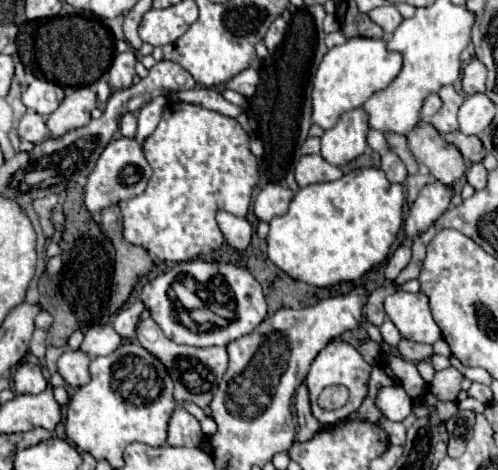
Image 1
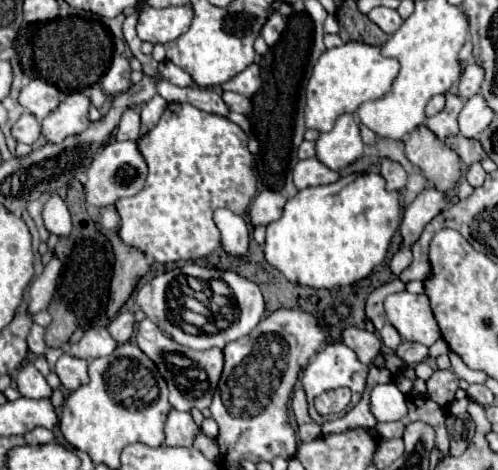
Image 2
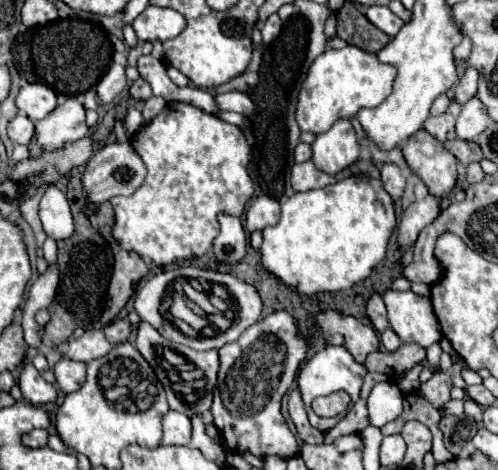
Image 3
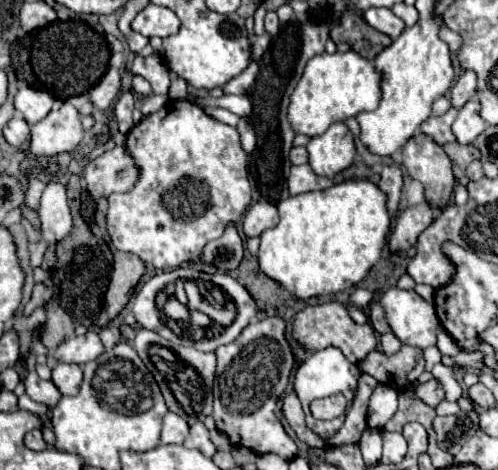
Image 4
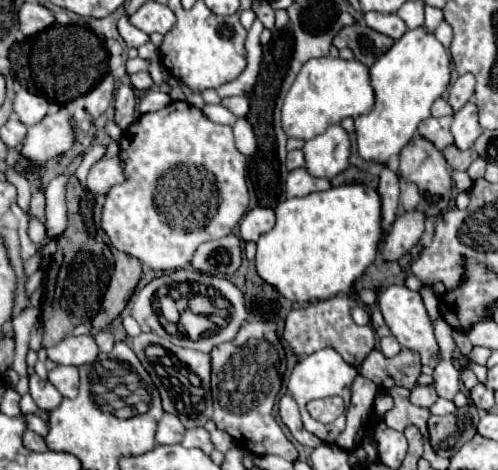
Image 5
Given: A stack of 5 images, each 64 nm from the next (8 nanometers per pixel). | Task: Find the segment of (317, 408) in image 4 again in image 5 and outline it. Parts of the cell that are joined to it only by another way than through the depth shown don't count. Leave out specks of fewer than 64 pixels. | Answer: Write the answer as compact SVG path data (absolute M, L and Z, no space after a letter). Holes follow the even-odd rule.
M338 396L336 398L324 398L324 400L312 400L312 402L308 402L306 408L308 408L310 416L322 424L334 422L346 410L344 402Z

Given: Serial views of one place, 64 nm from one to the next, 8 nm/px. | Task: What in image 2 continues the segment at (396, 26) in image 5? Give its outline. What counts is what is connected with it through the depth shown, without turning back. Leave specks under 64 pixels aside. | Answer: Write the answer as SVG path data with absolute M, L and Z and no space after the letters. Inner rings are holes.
M376 6L376 8L372 8L372 10L368 12L368 18L370 18L376 26L380 26L386 34L394 34L394 32L402 26L402 22L404 22L396 10L390 10L390 8L386 8L386 6Z

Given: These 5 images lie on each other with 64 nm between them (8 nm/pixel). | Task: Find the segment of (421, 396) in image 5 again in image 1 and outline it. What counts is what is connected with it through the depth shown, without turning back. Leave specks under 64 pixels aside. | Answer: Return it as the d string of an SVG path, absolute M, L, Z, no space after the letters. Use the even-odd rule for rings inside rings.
M450 366L446 370L436 372L434 380L428 384L428 388L438 400L448 402L448 400L456 400L458 392L460 392L460 382L462 382L462 374Z

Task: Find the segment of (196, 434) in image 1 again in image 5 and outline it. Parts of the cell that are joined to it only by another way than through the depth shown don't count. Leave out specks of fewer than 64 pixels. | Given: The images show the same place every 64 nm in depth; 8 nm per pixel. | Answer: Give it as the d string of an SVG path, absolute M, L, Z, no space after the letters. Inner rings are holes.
M164 414L156 428L156 442L158 444L178 444L184 436L184 426L180 424L178 416Z

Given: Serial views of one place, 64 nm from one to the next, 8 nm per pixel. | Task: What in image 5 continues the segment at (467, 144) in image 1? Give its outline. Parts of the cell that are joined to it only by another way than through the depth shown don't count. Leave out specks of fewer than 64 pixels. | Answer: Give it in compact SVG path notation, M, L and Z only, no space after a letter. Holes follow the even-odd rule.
M456 146L444 148L442 154L444 154L444 158L446 158L446 162L448 162L450 168L462 170L462 172L466 172L468 166L470 166L470 162L476 158L476 152L474 150L458 150Z

